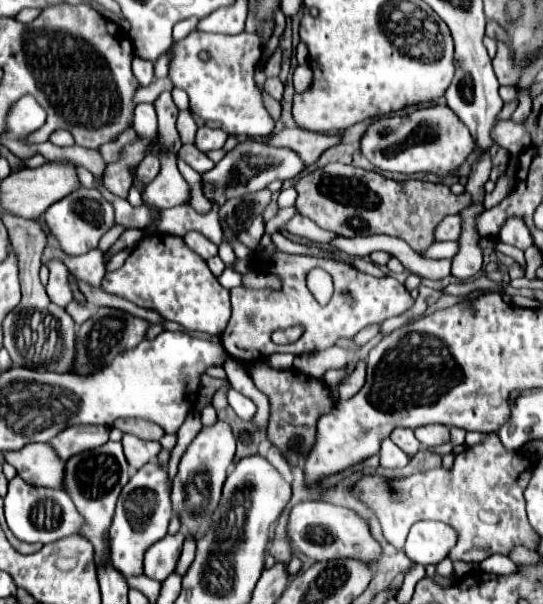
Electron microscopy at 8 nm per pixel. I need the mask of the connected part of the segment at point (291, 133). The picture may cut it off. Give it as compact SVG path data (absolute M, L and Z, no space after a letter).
M283 129L271 137L265 139L269 145L281 145L295 149L305 165L313 165L329 147L337 145L341 141L339 135L323 135L323 133L309 133L305 129Z

